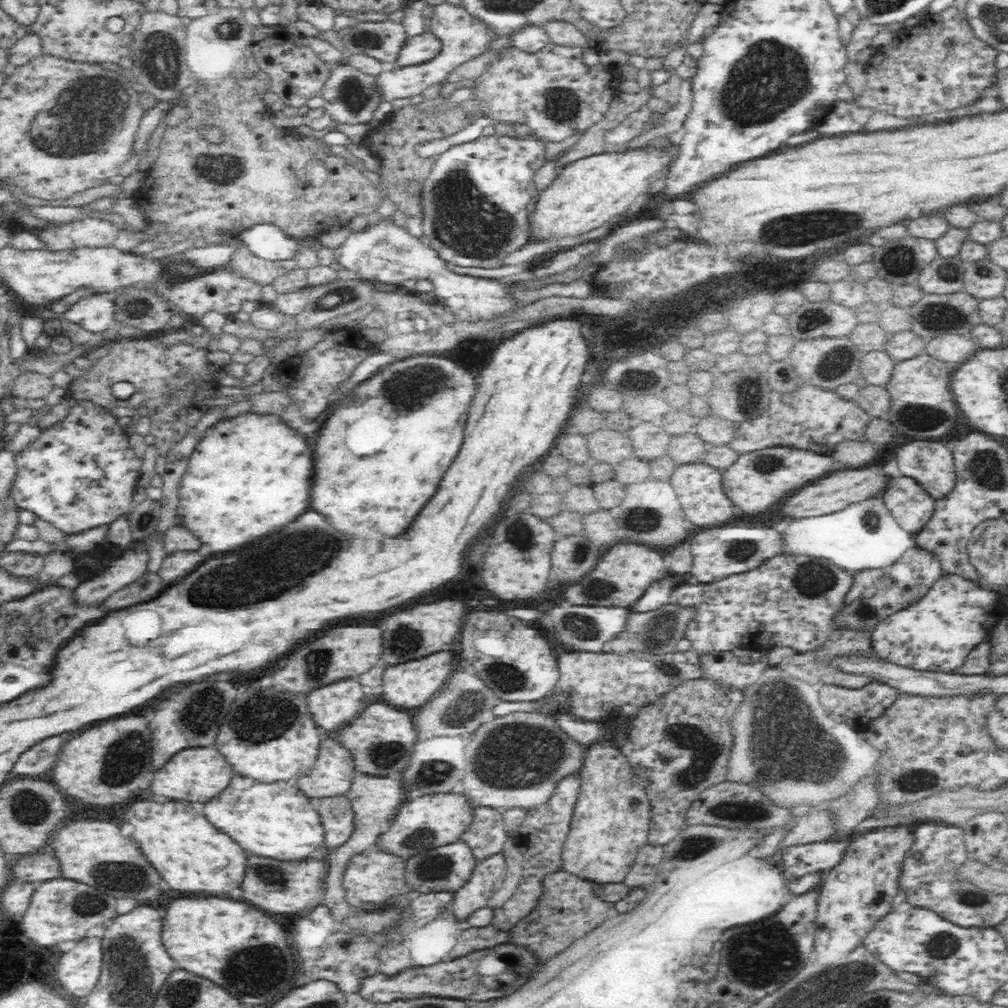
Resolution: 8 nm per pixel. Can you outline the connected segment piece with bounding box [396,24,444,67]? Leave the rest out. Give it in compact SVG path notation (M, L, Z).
M424 24L415 25L412 37L406 46L400 51L397 67L412 67L429 60L432 60L440 51L442 51L444 45L438 37L429 32L429 29Z

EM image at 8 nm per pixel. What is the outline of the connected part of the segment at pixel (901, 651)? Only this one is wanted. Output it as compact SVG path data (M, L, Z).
M946 575L937 580L927 594L914 604L891 613L870 630L870 650L877 657L898 666L923 671L952 673L962 666L969 652L980 643L987 641L992 628L1007 613L1002 597L996 591L988 591L964 582L960 575Z

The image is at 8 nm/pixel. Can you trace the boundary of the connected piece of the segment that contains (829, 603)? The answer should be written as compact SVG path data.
M778 555L773 559L765 560L752 572L730 575L722 580L704 584L685 584L675 586L674 602L678 606L694 609L694 616L688 621L684 639L690 644L690 650L701 655L717 652L730 652L738 646L747 646L752 643L779 641L778 648L784 652L793 648L795 653L816 651L824 644L826 635L831 632L838 622L833 618L843 611L843 603L853 578L848 572L838 570L832 562L818 557L804 555Z

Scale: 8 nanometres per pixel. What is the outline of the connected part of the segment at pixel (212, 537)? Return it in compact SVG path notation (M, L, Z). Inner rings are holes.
M242 410L221 414L218 418L209 423L209 429L205 432L205 437L196 446L196 450L188 456L188 466L186 474L182 476L182 482L179 483L179 507L178 514L182 516L184 526L204 544L208 544L212 548L212 552L228 552L228 550L236 550L242 544L248 542L256 542L272 532L282 530L286 524L294 522L300 514L305 514L310 508L310 484L312 484L312 450L308 446L308 442L304 438L300 438L292 428L288 428L280 418L276 415L256 415L254 413L244 413Z

